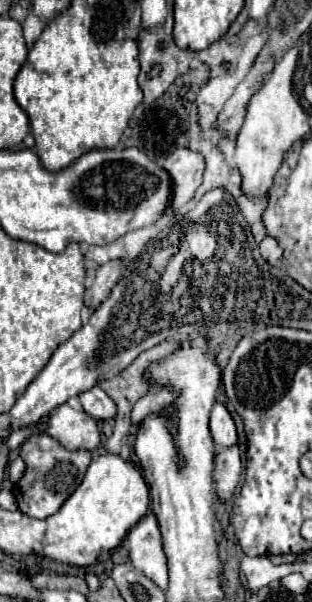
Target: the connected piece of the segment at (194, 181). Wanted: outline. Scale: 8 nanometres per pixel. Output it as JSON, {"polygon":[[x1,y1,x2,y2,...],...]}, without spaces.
{"polygon":[[178,148,166,158,164,168,170,172,174,182,174,196,166,214,174,214,192,200,196,188,200,186,204,176,204,156,190,148]]}

